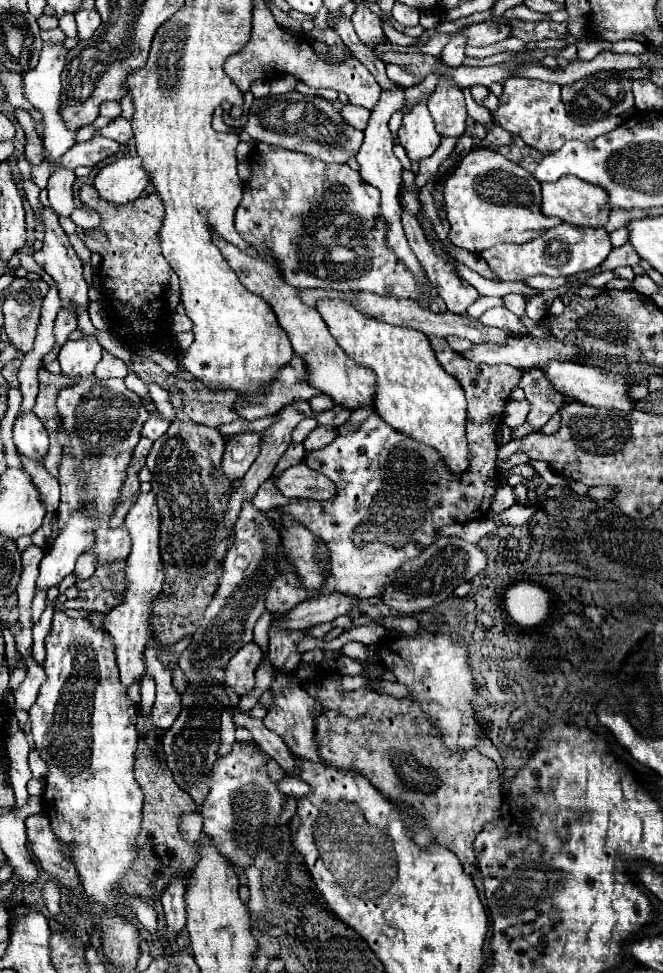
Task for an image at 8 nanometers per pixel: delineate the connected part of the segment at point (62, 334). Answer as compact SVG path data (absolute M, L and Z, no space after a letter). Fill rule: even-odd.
M59 309L55 319L55 341L63 345L67 341L67 335L77 329L77 317L73 313L65 313L65 309Z

